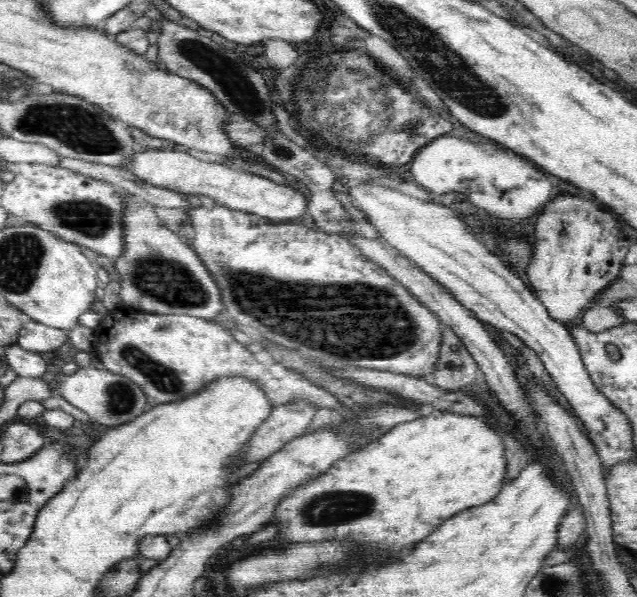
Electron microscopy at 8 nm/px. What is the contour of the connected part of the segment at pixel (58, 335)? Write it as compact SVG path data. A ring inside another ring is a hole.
M27 322L27 326L20 332L17 344L25 350L51 356L73 331L65 328L40 325L39 322Z

